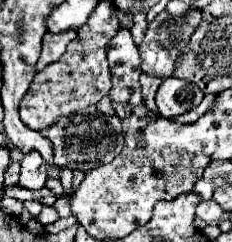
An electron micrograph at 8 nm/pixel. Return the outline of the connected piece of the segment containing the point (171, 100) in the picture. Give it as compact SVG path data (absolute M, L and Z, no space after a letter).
M164 78L156 92L156 106L164 118L174 118L196 108L204 94L196 84L178 78Z

